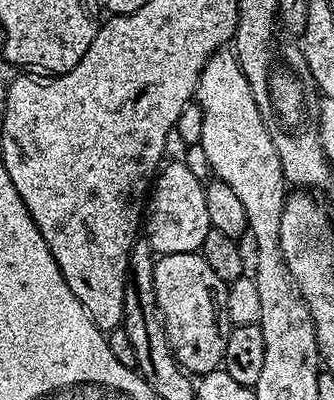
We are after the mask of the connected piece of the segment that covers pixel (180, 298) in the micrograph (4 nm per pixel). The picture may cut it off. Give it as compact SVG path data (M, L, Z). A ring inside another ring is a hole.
M196 251L160 255L153 270L153 290L167 341L184 372L202 378L216 371L223 362L229 331L227 285Z

